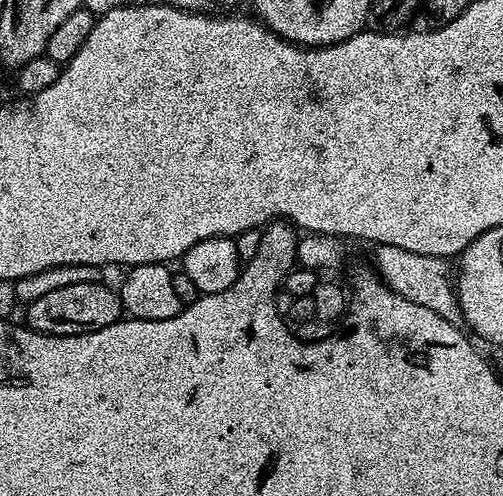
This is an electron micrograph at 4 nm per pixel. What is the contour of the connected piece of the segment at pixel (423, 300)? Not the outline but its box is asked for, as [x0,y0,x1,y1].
[375,245,465,326]

